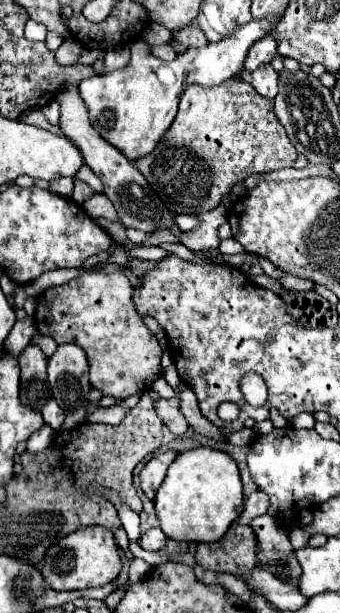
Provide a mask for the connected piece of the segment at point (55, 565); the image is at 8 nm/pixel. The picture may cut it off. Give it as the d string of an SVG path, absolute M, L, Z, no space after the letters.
M100 525L82 527L72 535L66 535L56 545L48 547L44 555L42 575L46 583L56 591L74 591L86 587L102 587L118 577L122 571L122 561L118 555L118 545L114 541L112 531Z

